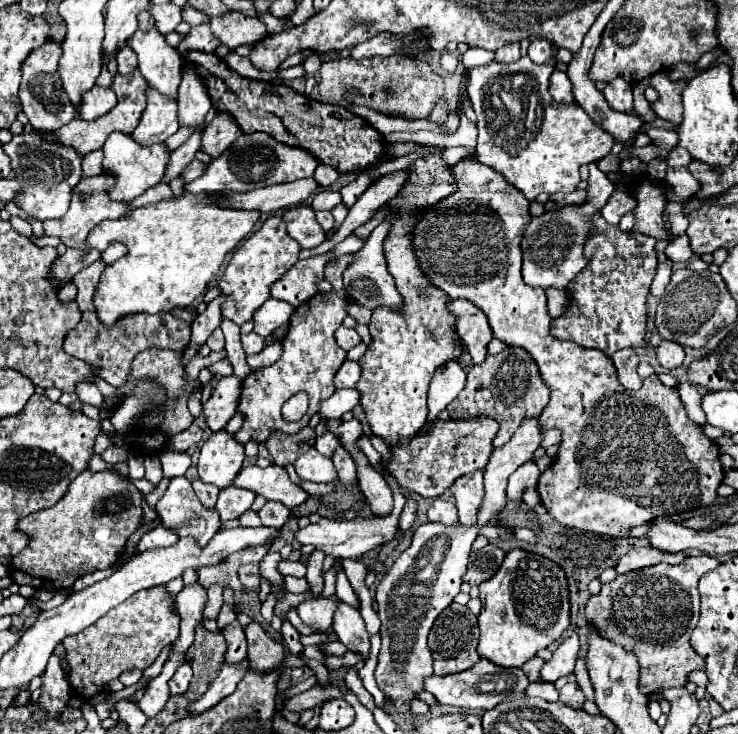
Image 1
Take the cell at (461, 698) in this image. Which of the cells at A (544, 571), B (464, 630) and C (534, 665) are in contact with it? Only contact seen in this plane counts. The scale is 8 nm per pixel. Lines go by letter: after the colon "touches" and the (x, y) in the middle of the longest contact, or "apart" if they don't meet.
A: touches (499, 665)
B: touches (458, 672)
C: touches (525, 674)

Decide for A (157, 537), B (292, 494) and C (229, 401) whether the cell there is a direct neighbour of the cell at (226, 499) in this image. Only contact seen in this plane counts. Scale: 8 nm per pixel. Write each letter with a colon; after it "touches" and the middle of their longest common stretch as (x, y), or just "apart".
A: apart
B: touches (245, 488)
C: apart

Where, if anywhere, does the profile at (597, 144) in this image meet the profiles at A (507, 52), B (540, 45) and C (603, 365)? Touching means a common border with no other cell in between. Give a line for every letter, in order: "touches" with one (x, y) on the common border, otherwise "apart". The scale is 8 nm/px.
A: touches (507, 63)
B: touches (531, 60)
C: touches (503, 177)

